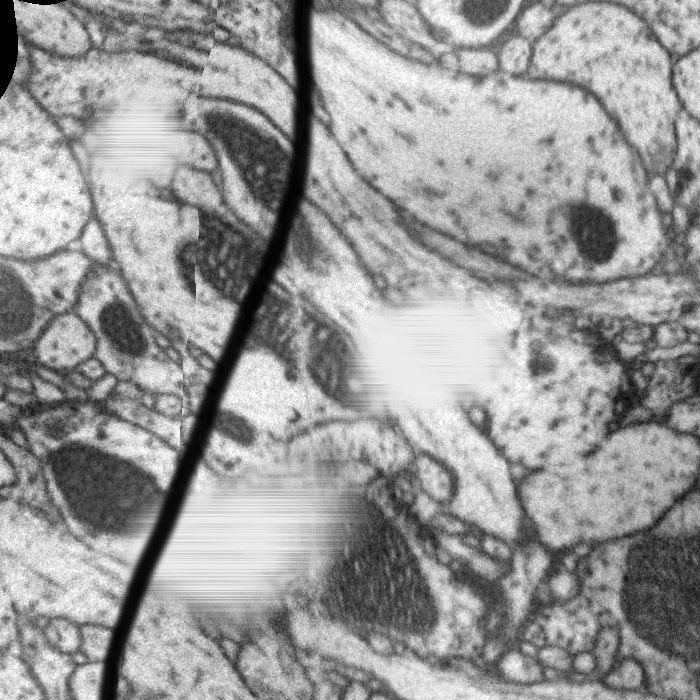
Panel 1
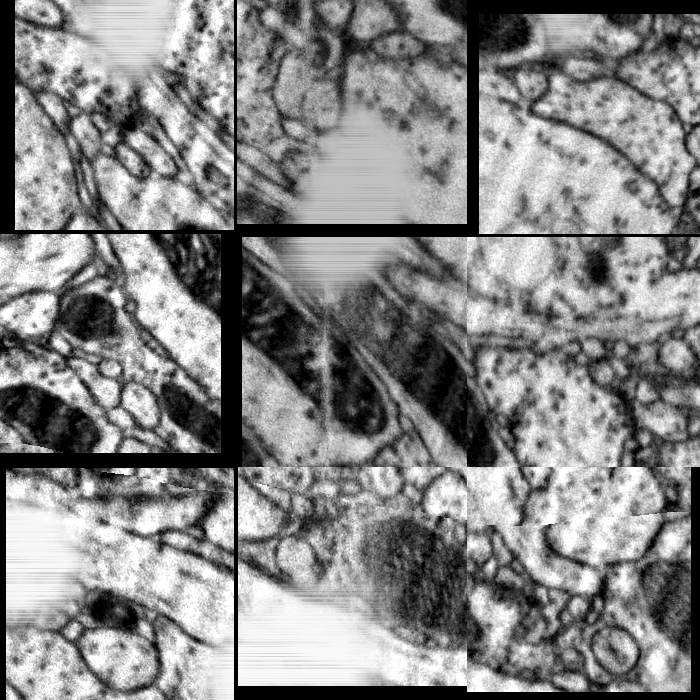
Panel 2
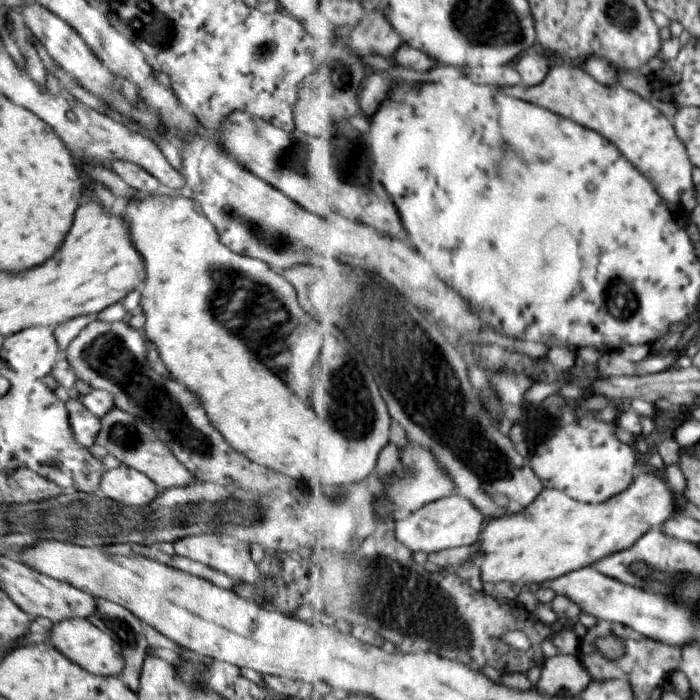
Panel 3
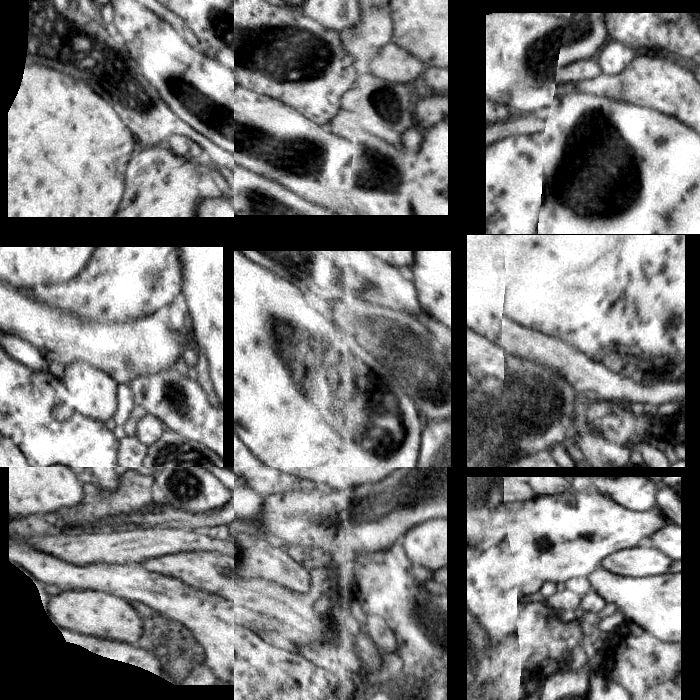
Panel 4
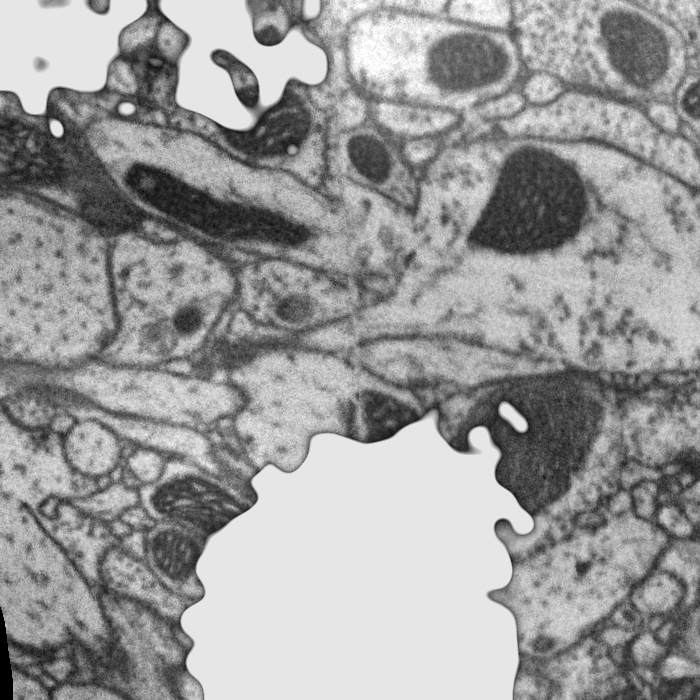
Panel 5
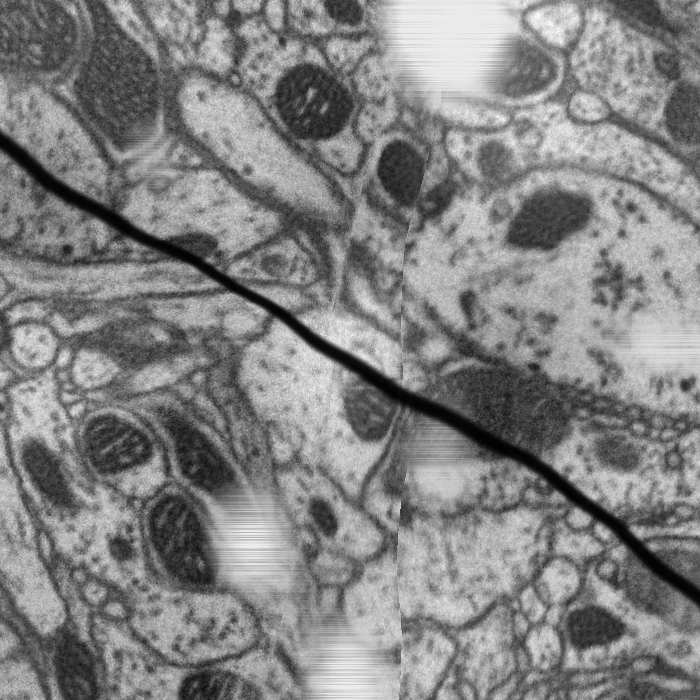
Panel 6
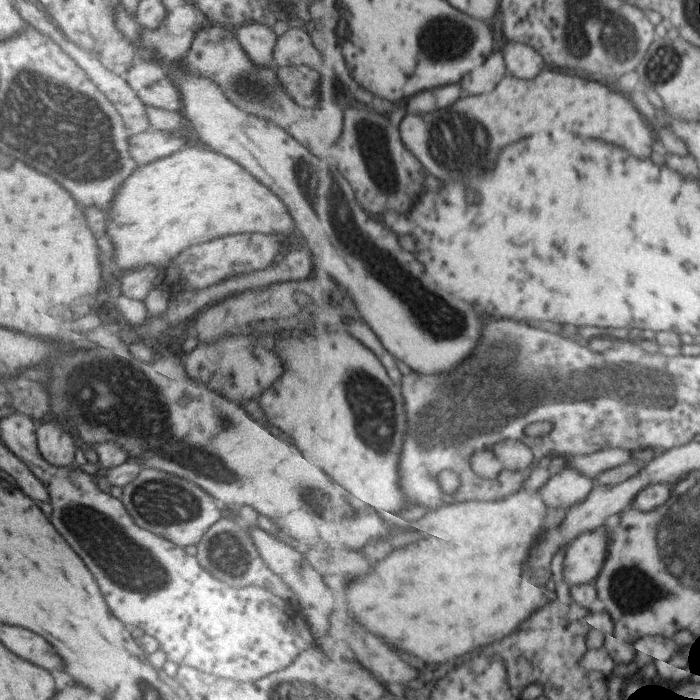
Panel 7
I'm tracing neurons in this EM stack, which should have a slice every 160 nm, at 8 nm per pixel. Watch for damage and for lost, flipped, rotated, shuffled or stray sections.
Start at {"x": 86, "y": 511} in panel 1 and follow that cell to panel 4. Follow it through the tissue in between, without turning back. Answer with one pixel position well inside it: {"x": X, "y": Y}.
{"x": 16, "y": 403}

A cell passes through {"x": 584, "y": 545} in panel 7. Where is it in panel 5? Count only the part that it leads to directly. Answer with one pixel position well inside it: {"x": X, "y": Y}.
{"x": 659, "y": 594}

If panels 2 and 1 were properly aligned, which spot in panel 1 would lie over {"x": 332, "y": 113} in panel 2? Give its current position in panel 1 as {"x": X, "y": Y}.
{"x": 324, "y": 83}

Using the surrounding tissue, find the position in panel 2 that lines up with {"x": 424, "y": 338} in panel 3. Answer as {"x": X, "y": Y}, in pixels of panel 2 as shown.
{"x": 430, "y": 338}

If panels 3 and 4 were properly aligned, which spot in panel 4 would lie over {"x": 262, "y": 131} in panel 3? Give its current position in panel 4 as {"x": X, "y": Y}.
{"x": 286, "y": 123}

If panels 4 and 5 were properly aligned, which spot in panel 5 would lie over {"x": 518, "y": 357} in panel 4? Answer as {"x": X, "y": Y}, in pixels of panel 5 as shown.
{"x": 527, "y": 394}

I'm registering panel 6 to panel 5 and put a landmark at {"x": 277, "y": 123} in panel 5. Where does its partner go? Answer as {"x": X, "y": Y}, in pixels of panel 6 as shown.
{"x": 329, "y": 93}

